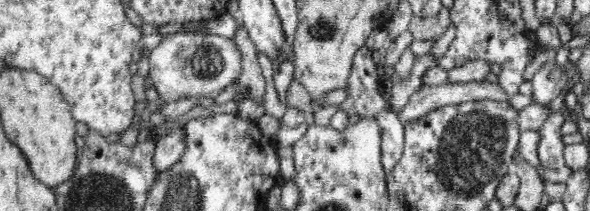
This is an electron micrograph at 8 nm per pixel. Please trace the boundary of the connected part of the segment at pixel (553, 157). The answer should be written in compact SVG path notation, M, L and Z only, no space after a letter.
M563 110L552 112L537 131L542 138L538 146L542 166L537 172L544 182L566 183L573 174L563 160L565 145L562 143L561 129L565 120Z

